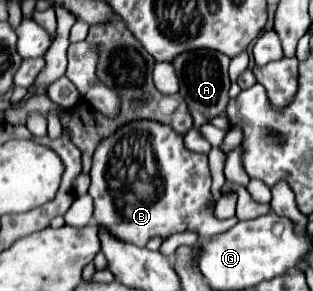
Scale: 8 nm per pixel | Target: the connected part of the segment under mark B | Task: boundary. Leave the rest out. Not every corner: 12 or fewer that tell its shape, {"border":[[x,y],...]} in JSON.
{"border":[[135,121],[93,155],[95,223],[145,247],[237,223],[207,207],[209,161]]}

